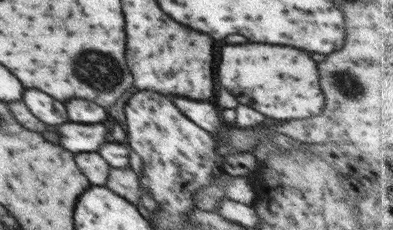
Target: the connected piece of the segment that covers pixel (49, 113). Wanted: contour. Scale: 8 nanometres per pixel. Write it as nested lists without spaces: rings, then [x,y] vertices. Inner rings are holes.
[[[29,89],[25,91],[23,95],[23,103],[29,107],[29,111],[41,119],[43,123],[47,125],[61,125],[67,121],[67,111],[65,111],[65,105],[53,97],[49,97],[47,93],[43,91],[35,91],[35,89]]]

